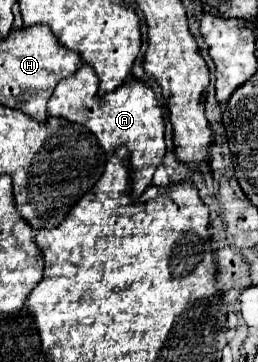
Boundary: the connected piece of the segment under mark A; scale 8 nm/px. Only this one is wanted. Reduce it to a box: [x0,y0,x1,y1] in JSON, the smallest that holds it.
[47,64,167,200]

